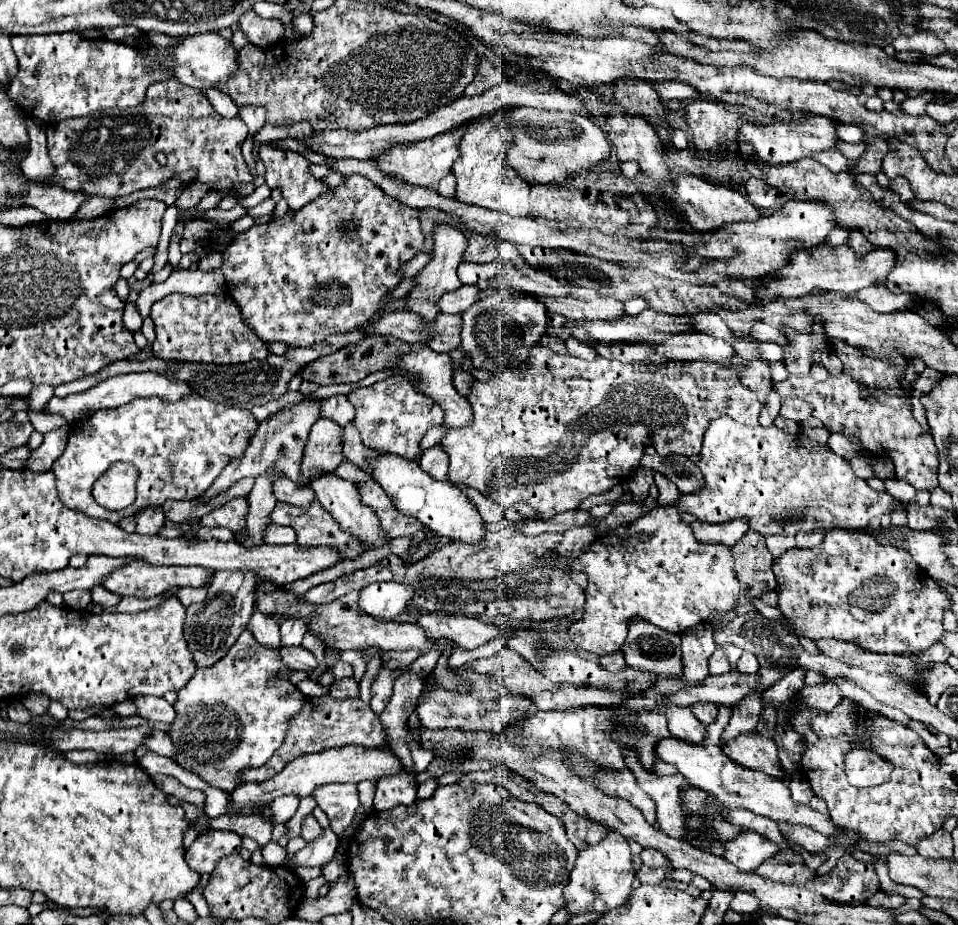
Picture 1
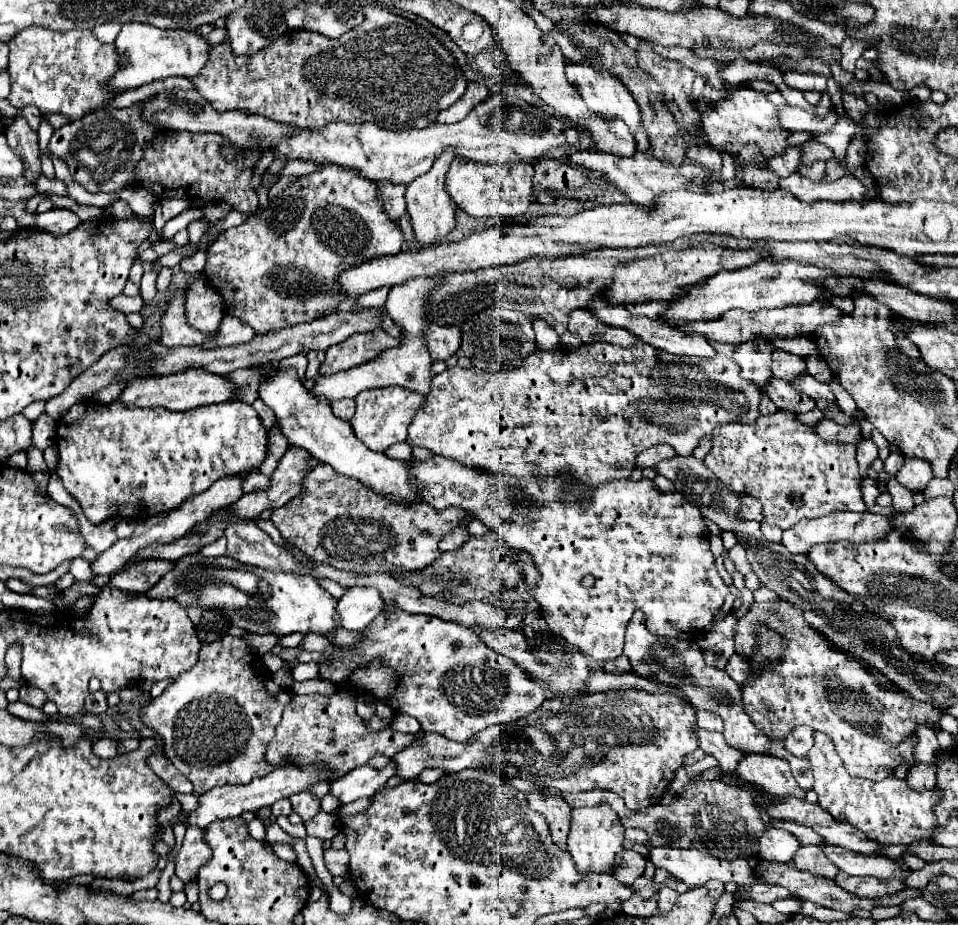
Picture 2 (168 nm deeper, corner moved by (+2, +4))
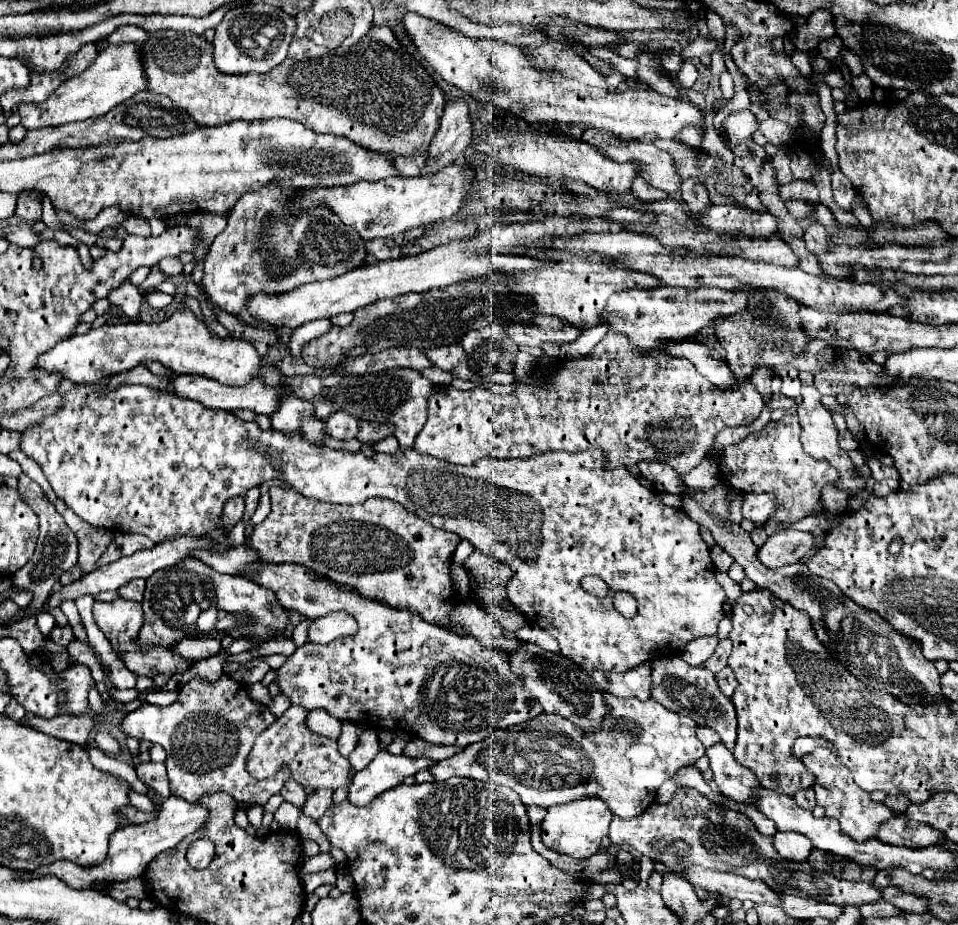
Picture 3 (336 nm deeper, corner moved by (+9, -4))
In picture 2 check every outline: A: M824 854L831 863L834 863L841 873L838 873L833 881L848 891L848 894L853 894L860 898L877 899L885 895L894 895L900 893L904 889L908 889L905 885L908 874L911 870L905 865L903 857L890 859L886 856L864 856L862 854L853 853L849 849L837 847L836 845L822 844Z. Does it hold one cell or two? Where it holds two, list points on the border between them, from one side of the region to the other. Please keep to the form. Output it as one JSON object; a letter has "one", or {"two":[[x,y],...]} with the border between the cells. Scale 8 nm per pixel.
{"A":{"two":[[841,872],[851,875],[871,875],[880,880],[898,879],[903,882]]}}

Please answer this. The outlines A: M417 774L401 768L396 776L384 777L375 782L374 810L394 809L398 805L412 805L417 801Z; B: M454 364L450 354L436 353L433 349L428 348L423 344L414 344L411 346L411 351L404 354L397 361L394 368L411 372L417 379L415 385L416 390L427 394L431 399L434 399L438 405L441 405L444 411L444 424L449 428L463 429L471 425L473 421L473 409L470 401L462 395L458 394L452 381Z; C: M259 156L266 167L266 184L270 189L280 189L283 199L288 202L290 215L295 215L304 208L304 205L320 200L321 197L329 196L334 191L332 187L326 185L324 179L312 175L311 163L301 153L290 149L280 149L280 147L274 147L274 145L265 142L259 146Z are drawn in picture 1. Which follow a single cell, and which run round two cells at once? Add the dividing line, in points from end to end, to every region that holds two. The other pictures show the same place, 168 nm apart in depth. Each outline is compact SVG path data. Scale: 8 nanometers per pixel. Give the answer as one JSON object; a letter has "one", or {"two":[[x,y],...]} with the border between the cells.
{"A":"one","B":"one","C":"one"}

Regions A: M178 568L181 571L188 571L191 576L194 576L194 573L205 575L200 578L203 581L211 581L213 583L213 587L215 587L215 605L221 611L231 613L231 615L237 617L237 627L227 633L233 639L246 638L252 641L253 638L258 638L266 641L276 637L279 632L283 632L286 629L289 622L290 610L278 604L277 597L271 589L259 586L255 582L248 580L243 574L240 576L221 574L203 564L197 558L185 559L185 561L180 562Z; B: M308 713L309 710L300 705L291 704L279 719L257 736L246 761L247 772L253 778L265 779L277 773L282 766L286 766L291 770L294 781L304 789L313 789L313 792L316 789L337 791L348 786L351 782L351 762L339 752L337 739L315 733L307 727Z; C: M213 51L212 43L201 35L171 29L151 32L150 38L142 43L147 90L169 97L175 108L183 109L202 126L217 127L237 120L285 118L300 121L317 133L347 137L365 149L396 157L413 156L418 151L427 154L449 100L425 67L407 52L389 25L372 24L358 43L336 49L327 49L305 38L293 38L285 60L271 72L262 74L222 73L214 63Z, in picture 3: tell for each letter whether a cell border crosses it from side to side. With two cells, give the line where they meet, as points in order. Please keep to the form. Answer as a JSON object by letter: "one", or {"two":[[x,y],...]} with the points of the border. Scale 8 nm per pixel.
{"A":"one","B":"one","C":"one"}

